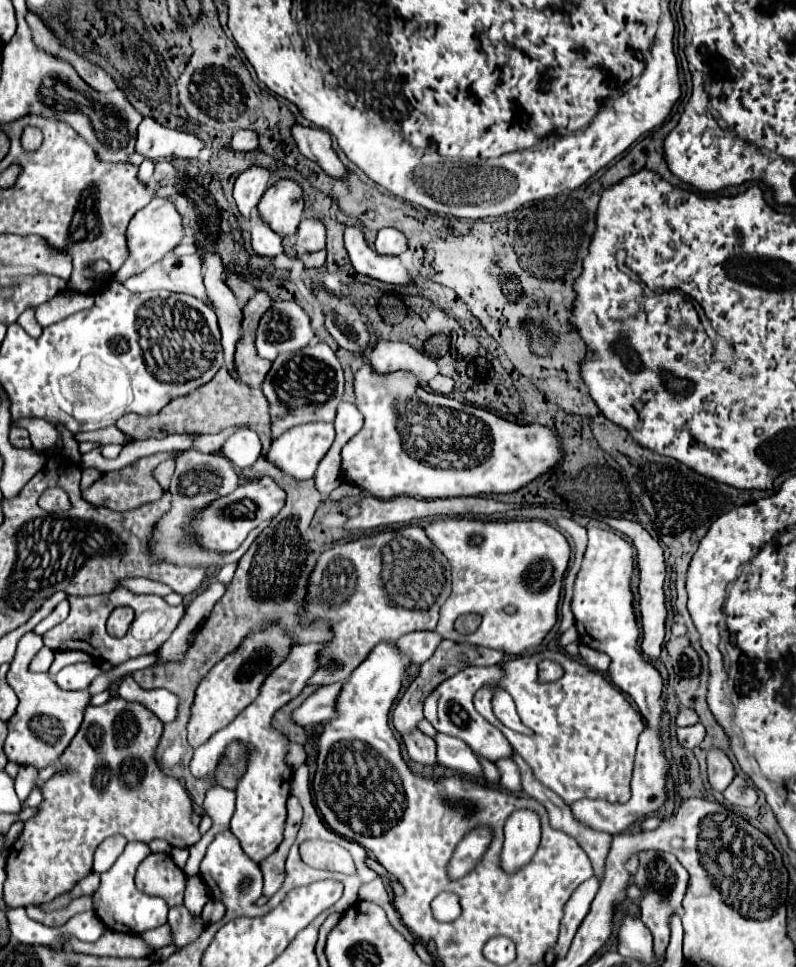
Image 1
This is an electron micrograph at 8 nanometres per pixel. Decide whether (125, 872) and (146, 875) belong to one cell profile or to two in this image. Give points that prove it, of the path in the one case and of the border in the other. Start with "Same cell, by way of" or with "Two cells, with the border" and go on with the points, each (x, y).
Two cells, with the border (152, 853), (137, 869), (135, 877), (136, 888), (147, 895), (163, 897), (170, 908)

